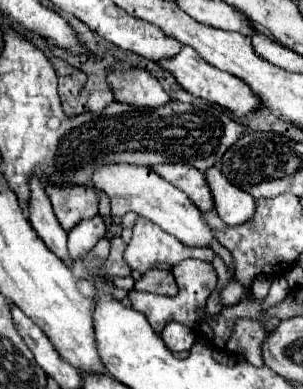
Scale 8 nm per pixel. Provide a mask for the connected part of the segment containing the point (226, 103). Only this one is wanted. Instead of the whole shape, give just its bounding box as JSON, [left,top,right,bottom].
[160,46,262,118]

